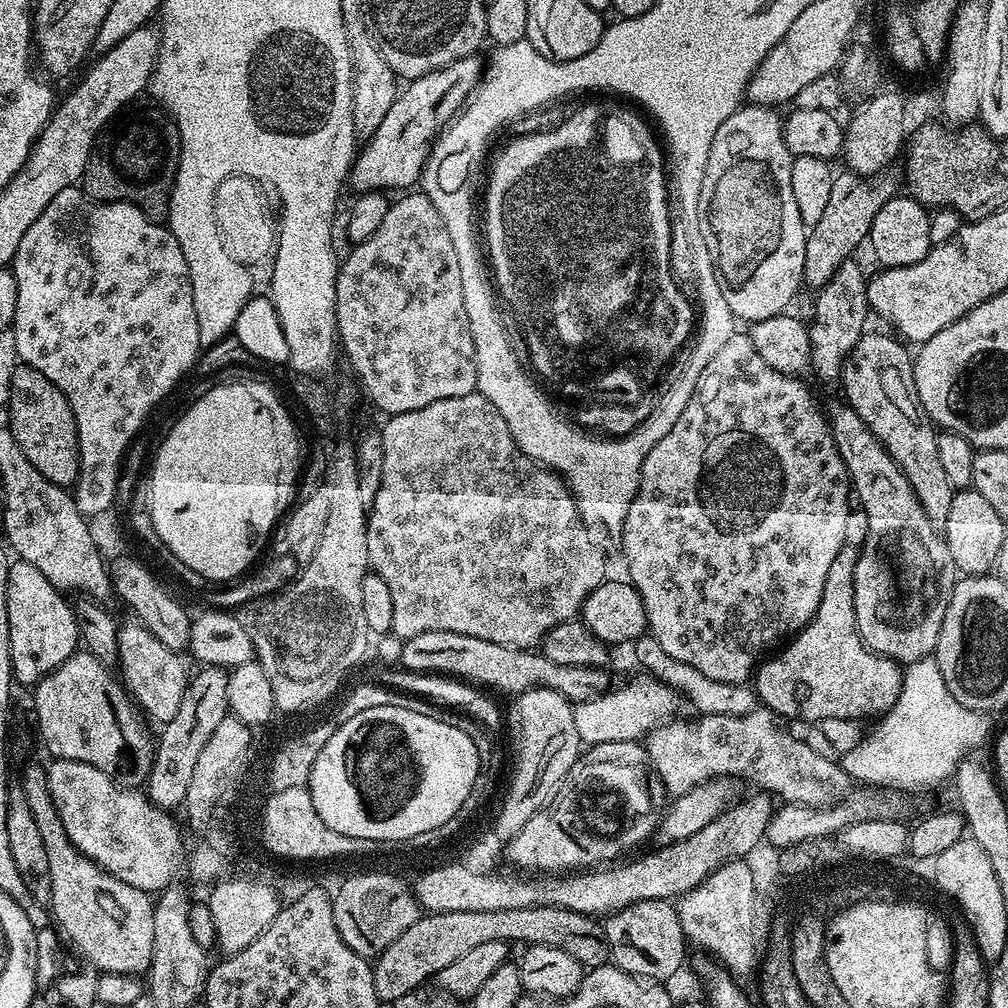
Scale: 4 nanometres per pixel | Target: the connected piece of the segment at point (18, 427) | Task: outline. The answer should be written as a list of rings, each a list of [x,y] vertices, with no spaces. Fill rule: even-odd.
[[[17,366],[14,382],[10,382],[10,398],[6,405],[7,427],[14,442],[30,458],[30,463],[38,469],[38,474],[50,482],[61,486],[75,485],[80,478],[80,447],[76,415],[70,410],[70,402],[46,374],[27,366]]]

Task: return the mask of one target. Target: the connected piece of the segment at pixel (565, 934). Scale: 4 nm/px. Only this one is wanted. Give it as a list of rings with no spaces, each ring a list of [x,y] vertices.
[[[522,906],[522,910],[458,910],[457,912],[434,912],[421,915],[420,919],[410,926],[386,950],[374,960],[374,986],[381,1002],[391,1002],[402,995],[410,994],[431,978],[439,977],[450,962],[458,962],[468,951],[482,946],[482,942],[513,942],[517,940],[520,946],[529,944],[545,944],[554,946],[558,950],[566,950],[570,958],[583,964],[585,969],[591,970],[609,963],[612,951],[610,942],[606,938],[606,930],[599,919],[587,916],[574,910],[559,908],[558,906]]]

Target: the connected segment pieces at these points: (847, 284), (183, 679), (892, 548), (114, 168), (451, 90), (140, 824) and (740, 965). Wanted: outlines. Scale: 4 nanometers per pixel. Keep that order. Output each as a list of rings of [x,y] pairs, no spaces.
[[[855,259],[847,260],[826,282],[826,286],[818,289],[820,296],[816,300],[816,317],[810,320],[812,333],[812,358],[814,372],[824,380],[839,381],[842,376],[844,361],[854,350],[854,346],[865,335],[864,323],[870,317],[868,306],[868,280],[862,269],[856,265]]]
[[[131,622],[132,624],[121,623],[120,630],[120,659],[118,669],[120,668],[123,683],[130,691],[135,703],[149,717],[153,716],[157,720],[157,725],[164,725],[178,714],[178,706],[182,702],[184,692],[188,688],[190,672],[180,665],[181,657],[175,652],[169,652],[150,630],[146,630],[143,624]]]
[[[844,402],[834,405],[832,413],[829,411],[826,419],[838,446],[838,454],[848,471],[855,499],[856,496],[860,499],[859,507],[869,518],[869,534],[862,545],[854,570],[854,608],[860,637],[871,652],[887,656],[904,666],[915,660],[931,657],[935,653],[938,634],[942,630],[942,618],[946,618],[950,594],[958,579],[950,546],[938,531],[937,525],[926,518],[926,510],[922,510],[922,502],[918,502],[906,474],[902,474],[882,442],[874,438],[866,422],[862,422],[862,418],[858,418],[858,414]]]
[[[129,107],[100,134],[84,171],[82,191],[91,200],[126,202],[153,218],[168,211],[180,161],[180,131],[163,107]]]
[[[476,54],[458,58],[444,68],[407,81],[397,91],[394,106],[390,106],[386,118],[382,118],[382,126],[367,139],[368,145],[357,151],[348,169],[346,184],[353,188],[353,193],[384,192],[388,188],[408,190],[420,184],[434,141],[456,119],[482,79],[480,58]]]
[[[53,759],[51,763],[47,765],[50,798],[54,798],[58,818],[62,818],[70,842],[83,856],[89,856],[114,878],[149,894],[159,894],[179,881],[176,879],[184,864],[184,856],[180,853],[180,828],[168,817],[171,815],[165,809],[152,803],[143,791],[115,784],[109,776],[102,774],[102,770],[86,766],[86,762]]]
[[[744,858],[726,861],[721,868],[714,869],[701,881],[697,888],[679,897],[678,911],[685,941],[696,943],[700,950],[711,954],[737,977],[745,978],[744,976],[750,975],[751,972],[753,975],[757,971],[768,942],[769,922],[765,919],[765,910],[760,899],[757,899],[756,889],[753,888],[749,867]]]

